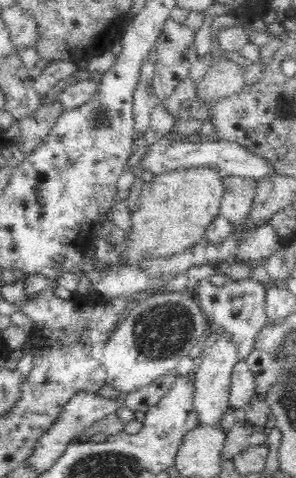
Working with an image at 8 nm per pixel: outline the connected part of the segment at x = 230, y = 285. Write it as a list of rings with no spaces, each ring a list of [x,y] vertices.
[[[248,277],[236,280],[229,279],[220,287],[210,283],[210,280],[207,279],[190,286],[191,293],[199,303],[210,326],[223,328],[224,331],[232,332],[236,336],[238,352],[242,360],[252,354],[260,332],[269,322],[265,311],[269,284],[265,278],[256,280],[256,278]]]

